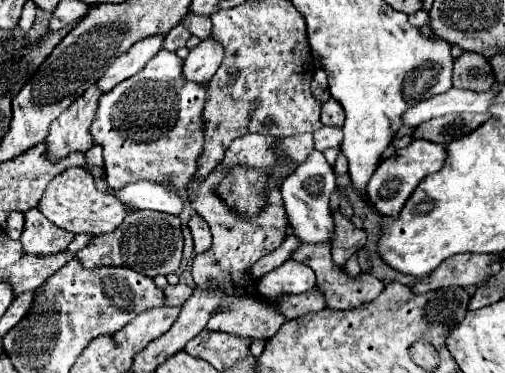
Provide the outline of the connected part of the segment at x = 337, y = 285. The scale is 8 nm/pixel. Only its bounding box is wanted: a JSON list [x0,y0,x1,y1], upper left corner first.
[290,242,384,310]

